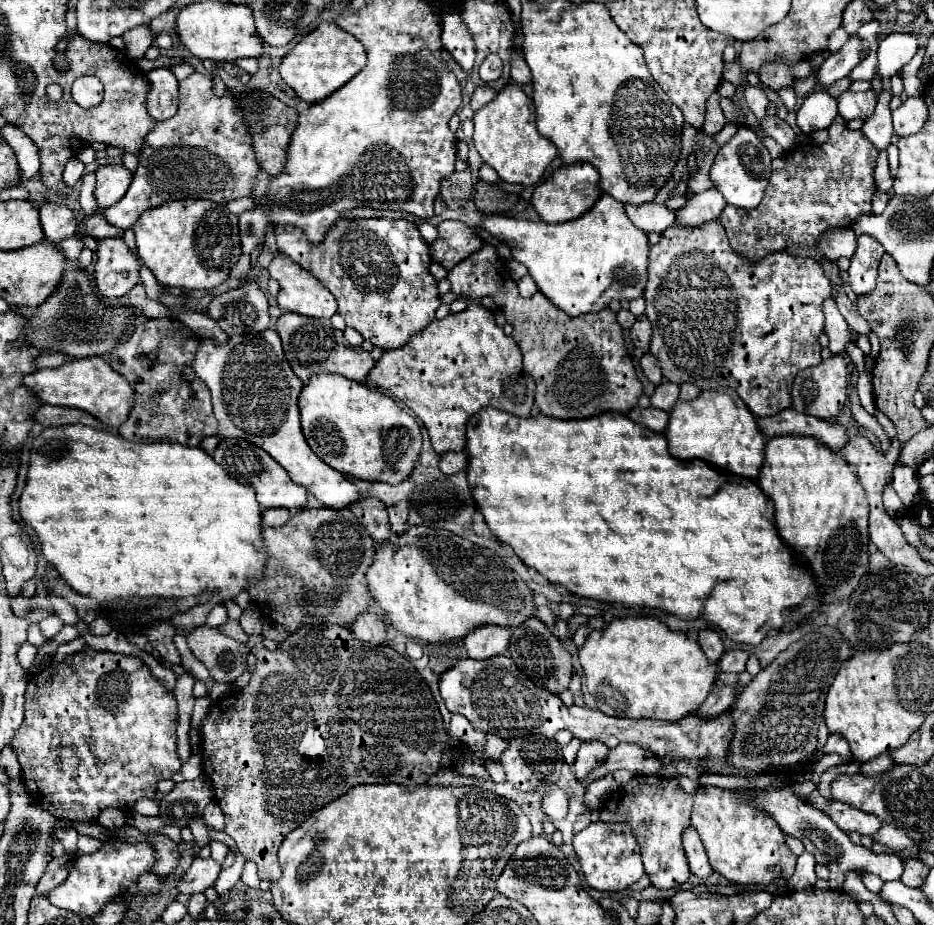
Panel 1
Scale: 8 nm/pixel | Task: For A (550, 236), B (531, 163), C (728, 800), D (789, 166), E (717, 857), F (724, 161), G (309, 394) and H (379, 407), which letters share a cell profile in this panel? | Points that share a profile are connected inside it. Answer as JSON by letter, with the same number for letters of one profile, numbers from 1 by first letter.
{"A":1,"B":2,"C":3,"D":4,"E":3,"F":5,"G":6,"H":6}

